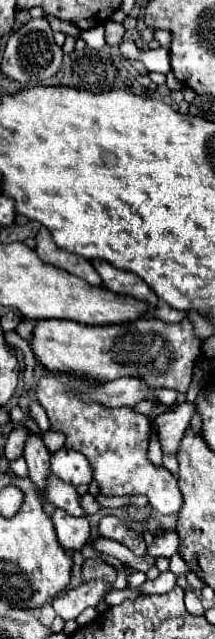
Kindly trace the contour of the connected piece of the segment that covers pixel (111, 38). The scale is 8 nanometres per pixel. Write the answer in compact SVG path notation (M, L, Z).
M107 20L107 22L105 22L105 42L107 42L109 46L121 44L123 32L125 32L123 24L117 24L117 22L113 22L113 20Z

